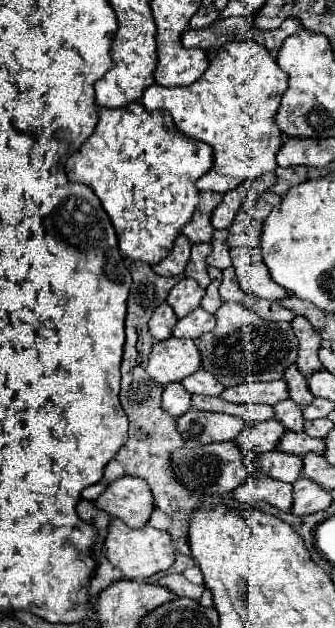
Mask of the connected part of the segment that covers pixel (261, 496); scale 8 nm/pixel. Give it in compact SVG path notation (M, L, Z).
M265 475L247 477L247 481L233 491L233 495L237 501L243 501L249 505L253 505L255 501L267 501L283 511L291 511L291 505L293 505L293 485L273 481L271 477L265 477Z

